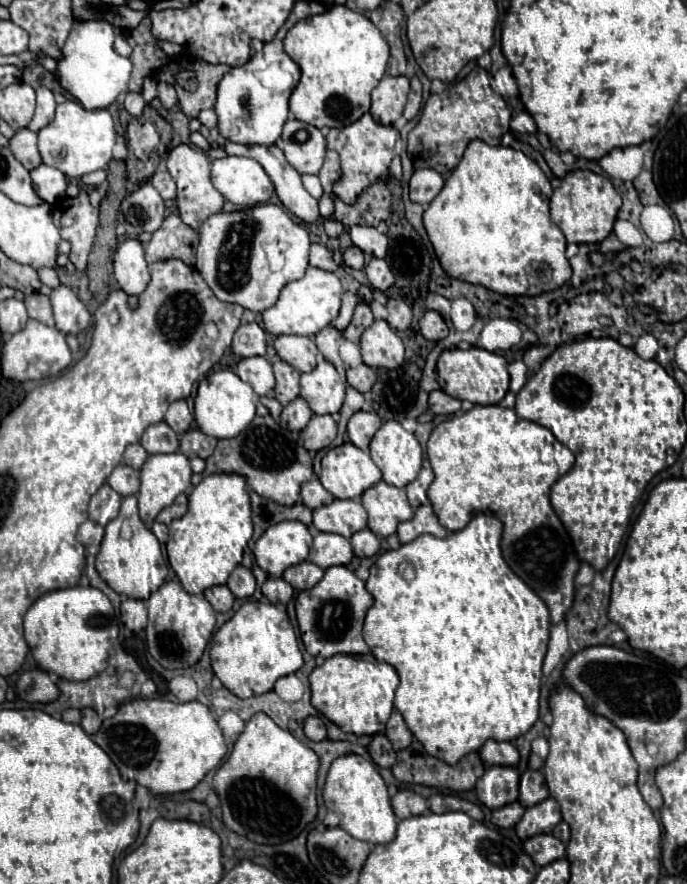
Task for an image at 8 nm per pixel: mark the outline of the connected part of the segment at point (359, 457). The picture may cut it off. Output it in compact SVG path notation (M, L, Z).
M353 443L329 449L323 461L319 481L337 499L359 499L367 487L381 481L381 471L369 453Z

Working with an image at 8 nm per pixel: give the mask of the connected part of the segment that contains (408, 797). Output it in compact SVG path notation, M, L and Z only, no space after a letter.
M409 789L397 791L395 797L391 797L391 805L393 805L393 813L397 815L397 819L407 819L407 817L421 815L427 811L427 801Z

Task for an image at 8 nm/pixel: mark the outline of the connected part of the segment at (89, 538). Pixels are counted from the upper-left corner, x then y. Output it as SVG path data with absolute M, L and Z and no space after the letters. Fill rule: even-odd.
M87 519L87 521L79 527L79 531L77 531L77 539L79 539L79 543L83 543L85 547L91 547L91 545L97 547L97 545L101 543L101 539L103 539L103 527L101 527L99 523Z

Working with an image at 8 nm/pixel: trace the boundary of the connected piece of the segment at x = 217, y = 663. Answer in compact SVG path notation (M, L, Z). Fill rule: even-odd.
M267 601L243 603L213 635L209 655L213 673L221 679L223 687L243 699L271 691L279 677L295 673L303 665L297 637L287 613Z

